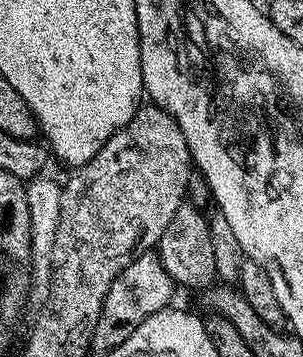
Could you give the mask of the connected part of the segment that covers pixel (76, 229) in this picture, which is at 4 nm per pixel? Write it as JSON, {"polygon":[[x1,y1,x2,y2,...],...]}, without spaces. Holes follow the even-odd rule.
{"polygon":[[153,104,139,105,138,111,132,116,132,120,128,120,128,124,124,124,124,128,120,128,106,141,100,148,100,152,96,152,96,156,92,156,92,160,88,160,88,164,77,167,73,171,74,174,62,186,62,199,60,200,60,224,56,228,56,240,52,244,52,256,50,257,50,265,54,267,54,294,58,294,58,288,64,288,66,292,60,294,68,294,68,290,72,288,74,294,78,294,78,306,82,310,88,312,88,316,100,314,104,300,108,296,108,292,112,288,112,280,116,280,120,276,120,272,124,272,124,268,128,268,128,264,132,264,132,260,138,257,143,247,157,247,160,236,164,236,164,228,168,228,168,220,172,220,172,216,176,216,176,208,184,205,184,199,188,194,188,187,192,177,192,159,190,157,190,149,186,147,184,140,184,132,180,132,180,124,176,124,176,120,167,110,161,110,159,106],[74,238,94,238,92,246,96,246,94,254,98,254,96,258,82,258,78,254,82,252,74,252,74,246,82,246,82,240,74,240]]}

